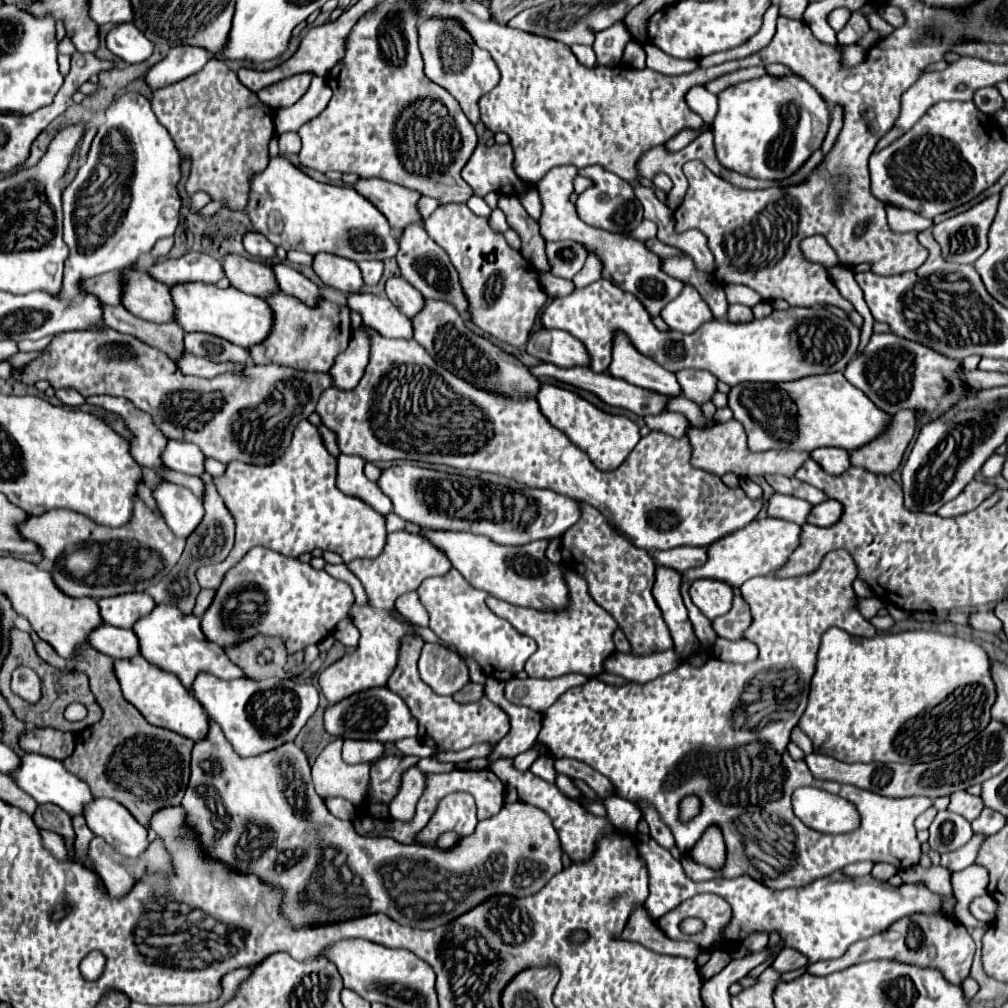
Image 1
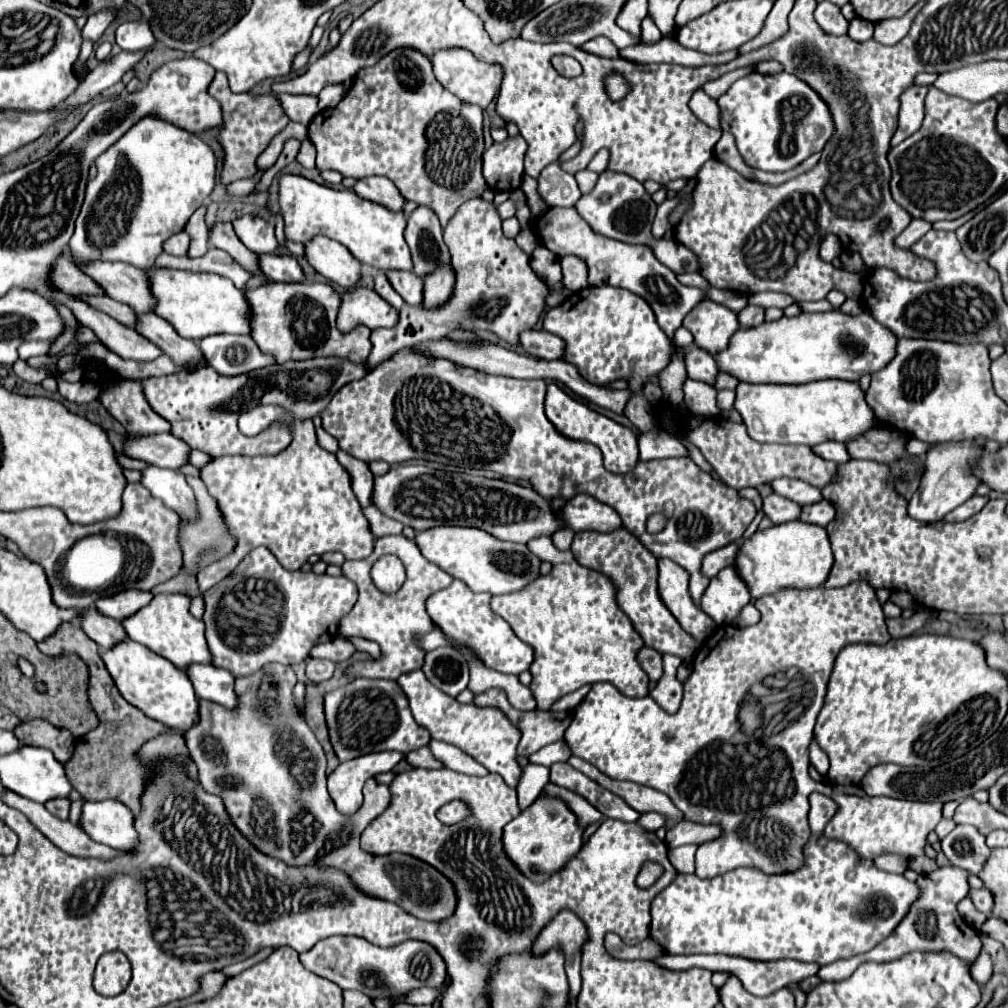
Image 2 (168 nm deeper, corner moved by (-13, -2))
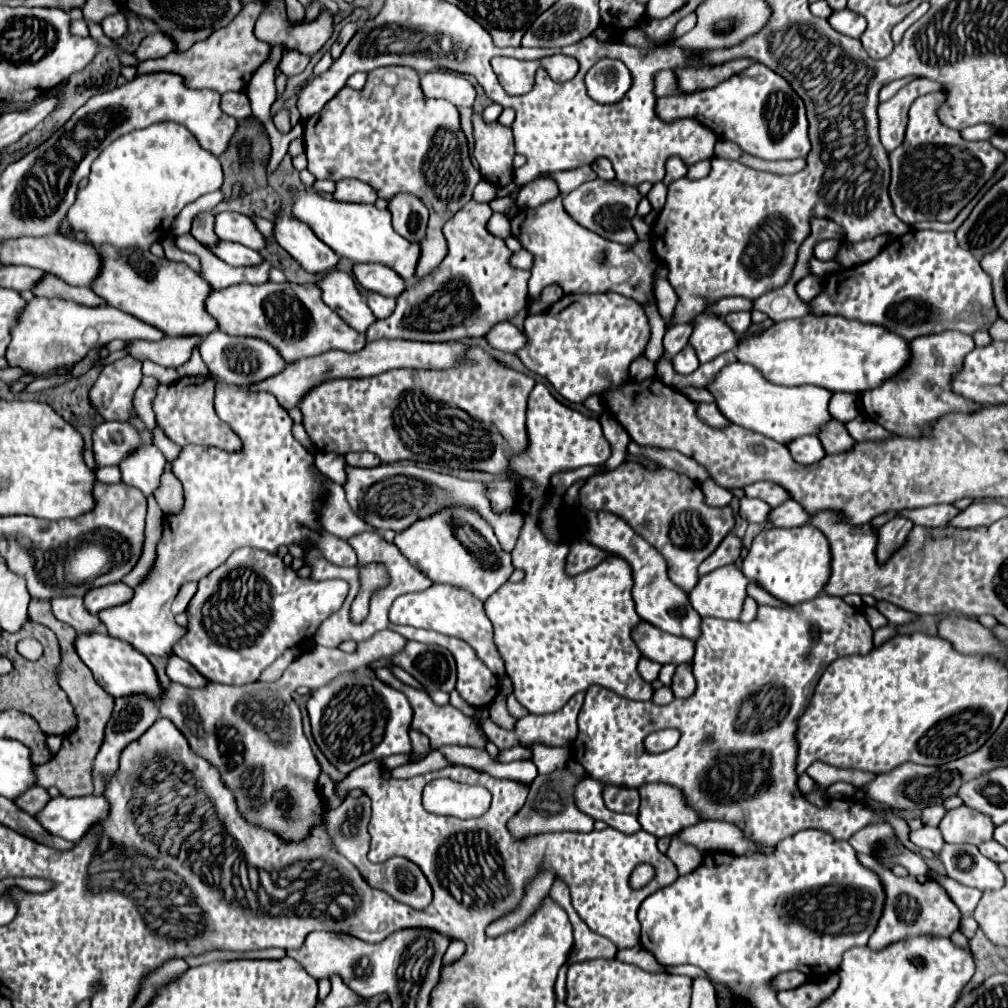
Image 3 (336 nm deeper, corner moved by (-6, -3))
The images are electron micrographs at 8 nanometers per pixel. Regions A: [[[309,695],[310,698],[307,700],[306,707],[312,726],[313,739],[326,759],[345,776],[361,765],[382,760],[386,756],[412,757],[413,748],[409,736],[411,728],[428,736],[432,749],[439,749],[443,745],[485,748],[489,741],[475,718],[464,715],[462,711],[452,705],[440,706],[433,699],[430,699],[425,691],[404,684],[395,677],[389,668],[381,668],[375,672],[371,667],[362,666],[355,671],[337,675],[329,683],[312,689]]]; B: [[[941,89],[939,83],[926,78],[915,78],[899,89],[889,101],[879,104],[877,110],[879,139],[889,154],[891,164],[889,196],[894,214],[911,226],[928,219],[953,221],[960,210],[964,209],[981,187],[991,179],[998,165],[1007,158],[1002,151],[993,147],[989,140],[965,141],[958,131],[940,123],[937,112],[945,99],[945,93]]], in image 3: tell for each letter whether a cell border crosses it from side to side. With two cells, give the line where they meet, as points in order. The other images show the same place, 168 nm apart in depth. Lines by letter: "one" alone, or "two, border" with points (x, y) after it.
A: two, border (375, 672), (381, 680), (399, 690), (407, 698), (412, 710), (411, 727)
B: two, border (940, 90), (920, 96), (908, 108), (903, 140), (889, 154)

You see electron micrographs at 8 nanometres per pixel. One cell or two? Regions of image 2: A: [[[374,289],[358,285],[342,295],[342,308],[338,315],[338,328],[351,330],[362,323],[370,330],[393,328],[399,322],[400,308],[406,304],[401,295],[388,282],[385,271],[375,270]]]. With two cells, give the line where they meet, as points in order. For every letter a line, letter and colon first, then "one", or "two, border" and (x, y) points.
A: two, border (374, 288), (386, 300), (399, 310)

